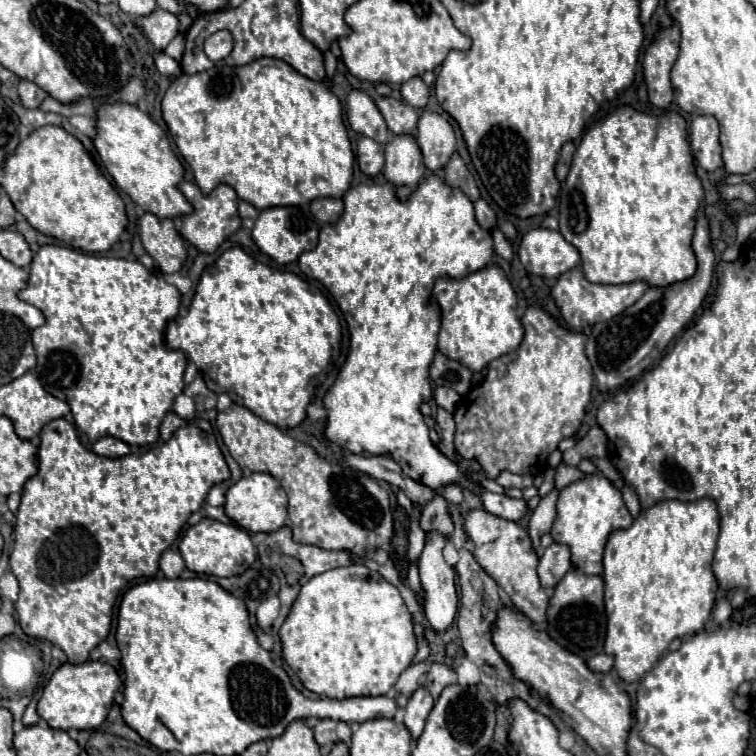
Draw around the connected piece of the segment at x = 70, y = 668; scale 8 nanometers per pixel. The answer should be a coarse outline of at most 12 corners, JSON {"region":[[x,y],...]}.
{"region":[[63,663],[37,711],[53,729],[97,729],[121,679]]}

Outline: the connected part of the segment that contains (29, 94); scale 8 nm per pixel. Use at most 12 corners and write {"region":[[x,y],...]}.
{"region":[[31,81],[19,83],[23,107],[37,109],[47,97]]}

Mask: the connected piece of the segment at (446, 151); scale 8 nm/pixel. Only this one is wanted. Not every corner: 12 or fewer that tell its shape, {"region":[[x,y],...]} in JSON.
{"region":[[425,109],[417,143],[427,169],[439,171],[455,151],[455,131]]}

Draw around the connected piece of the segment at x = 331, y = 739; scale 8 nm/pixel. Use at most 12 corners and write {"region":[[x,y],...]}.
{"region":[[321,719],[315,731],[319,745],[333,745],[337,741],[335,721]]}

